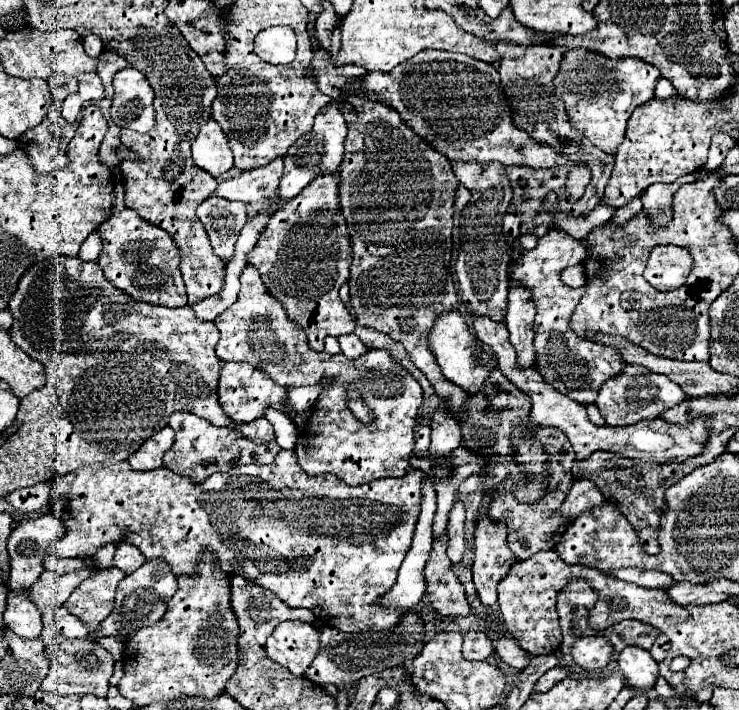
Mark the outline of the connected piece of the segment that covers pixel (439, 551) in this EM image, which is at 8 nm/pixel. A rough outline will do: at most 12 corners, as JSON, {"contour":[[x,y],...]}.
{"contour":[[447,537],[433,541],[425,565],[429,603],[439,615],[475,613],[445,553]]}

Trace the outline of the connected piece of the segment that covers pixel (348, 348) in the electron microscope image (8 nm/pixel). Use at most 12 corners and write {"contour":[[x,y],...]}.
{"contour":[[355,333],[341,335],[341,351],[359,357],[367,349]]}

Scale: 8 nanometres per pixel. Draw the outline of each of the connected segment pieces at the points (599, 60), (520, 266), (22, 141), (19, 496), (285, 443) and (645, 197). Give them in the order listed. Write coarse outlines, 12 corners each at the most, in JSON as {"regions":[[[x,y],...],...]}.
{"regions":[[[567,49],[553,91],[571,125],[615,153],[655,97],[643,59]],[[551,229],[511,279],[533,293],[535,369],[581,405],[629,363],[569,329],[587,247]],[[51,77],[51,111],[19,135],[19,147],[37,173],[69,163],[77,129],[61,115],[67,77]],[[40,482],[13,491],[15,525],[49,507],[51,486]],[[267,407],[265,417],[275,427],[275,441],[293,449],[295,423],[281,411]],[[701,169],[673,183],[655,183],[641,195],[653,227],[673,219],[673,191],[697,181]]]}

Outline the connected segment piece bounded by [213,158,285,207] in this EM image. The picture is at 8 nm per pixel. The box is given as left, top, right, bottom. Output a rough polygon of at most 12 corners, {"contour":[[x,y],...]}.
{"contour":[[284,158],[221,181],[213,195],[265,207],[277,195]]}

